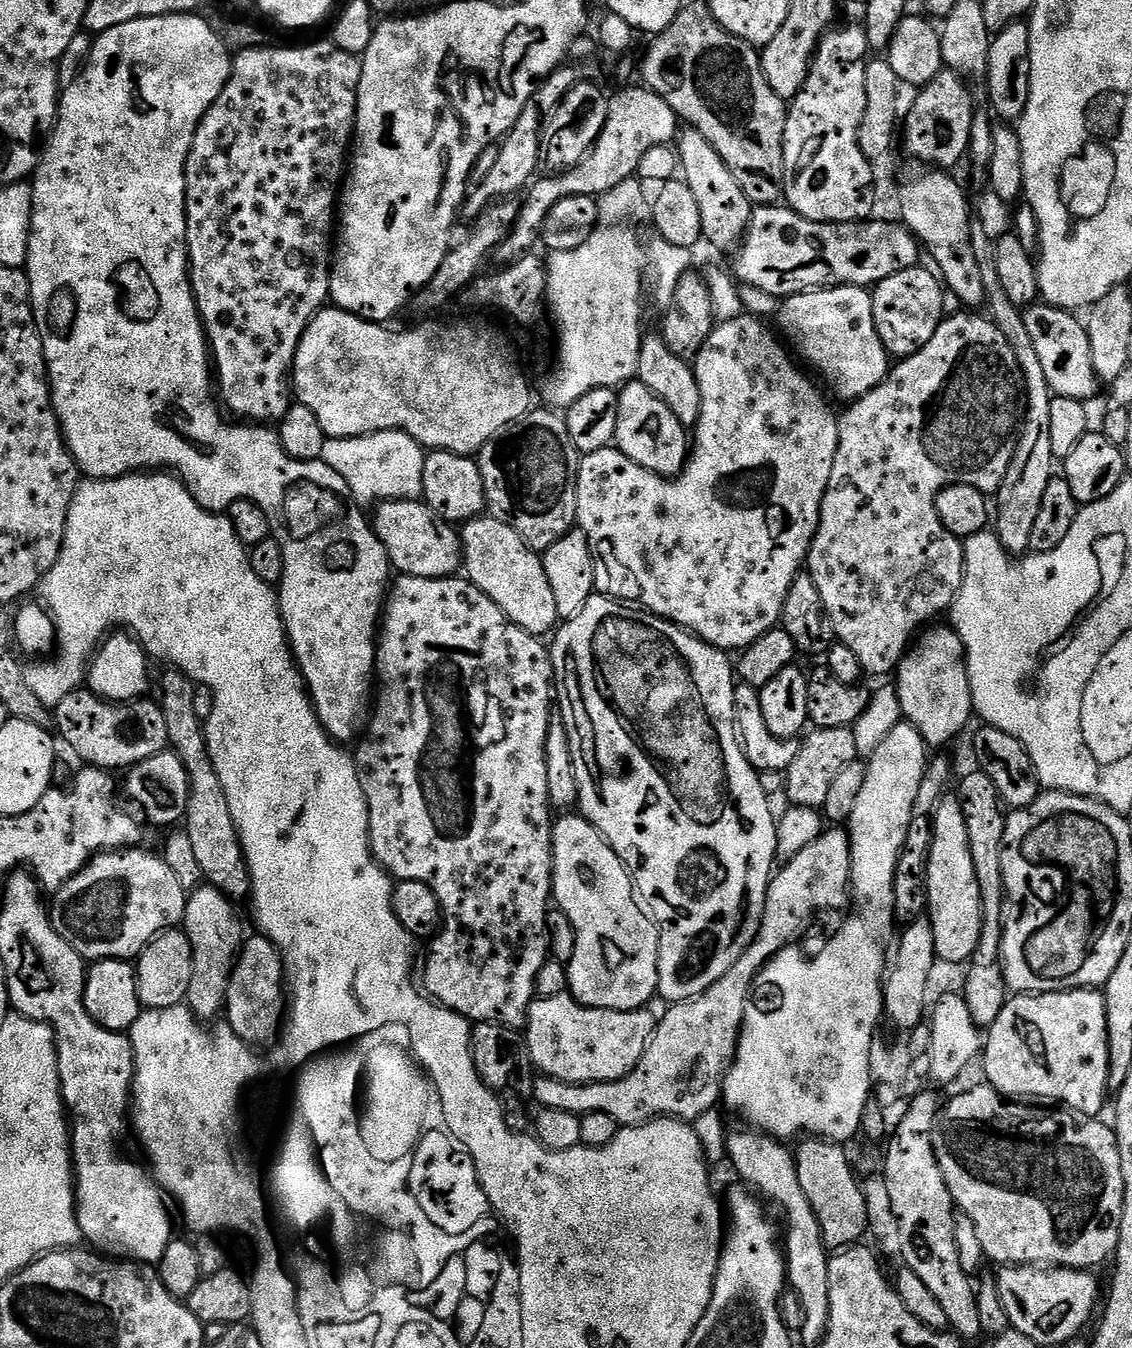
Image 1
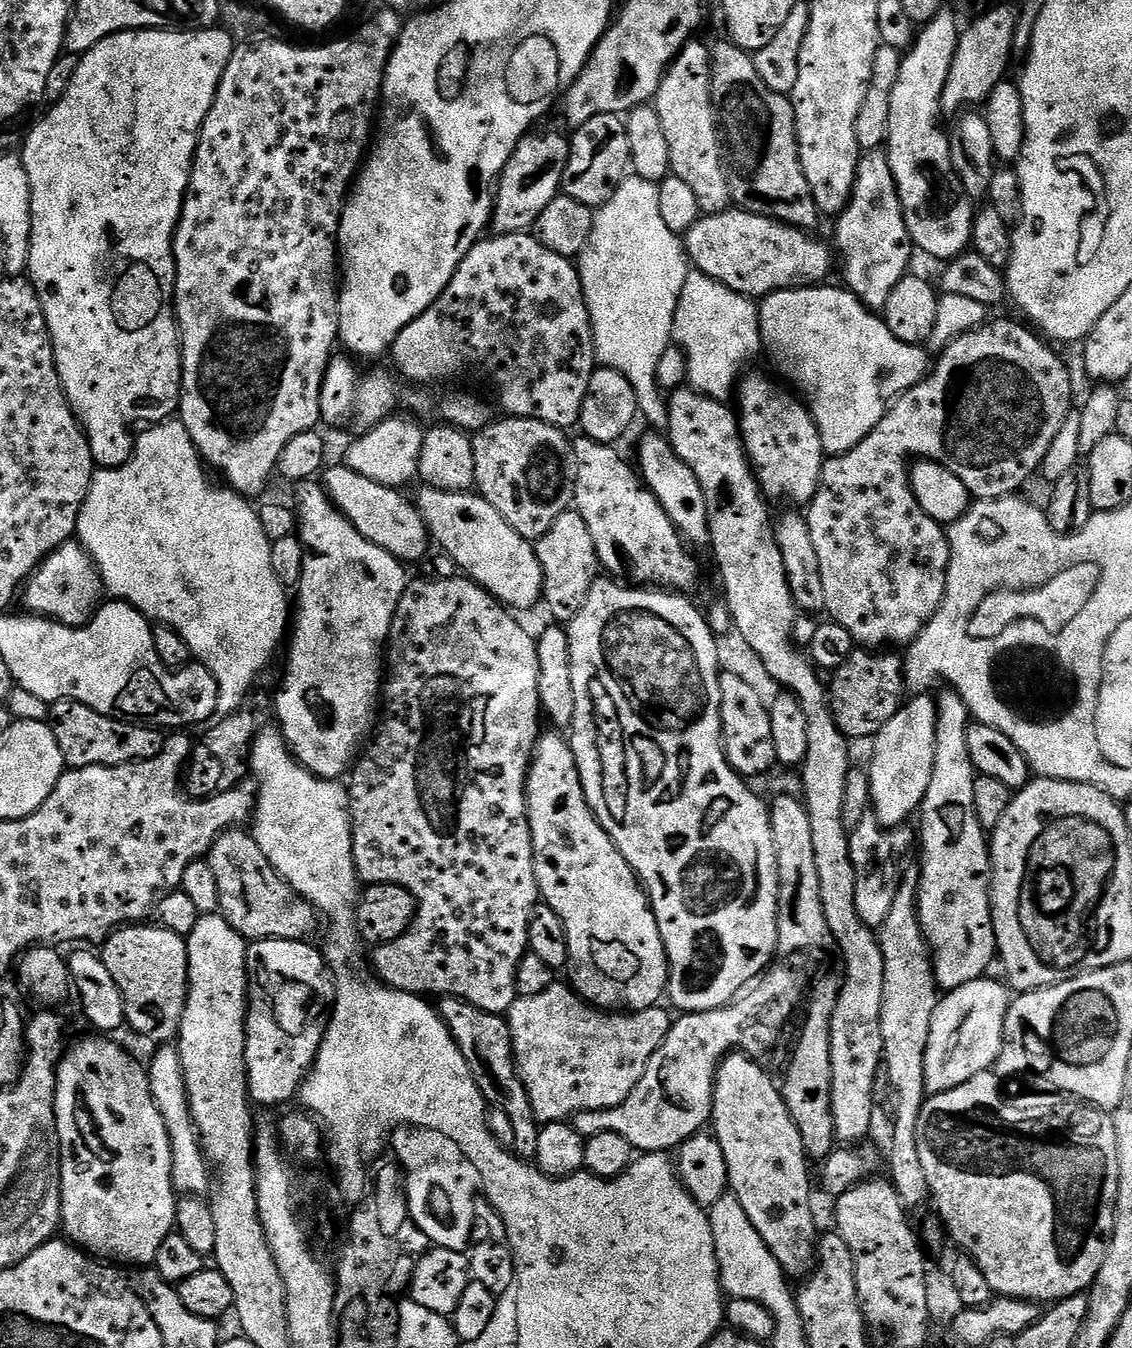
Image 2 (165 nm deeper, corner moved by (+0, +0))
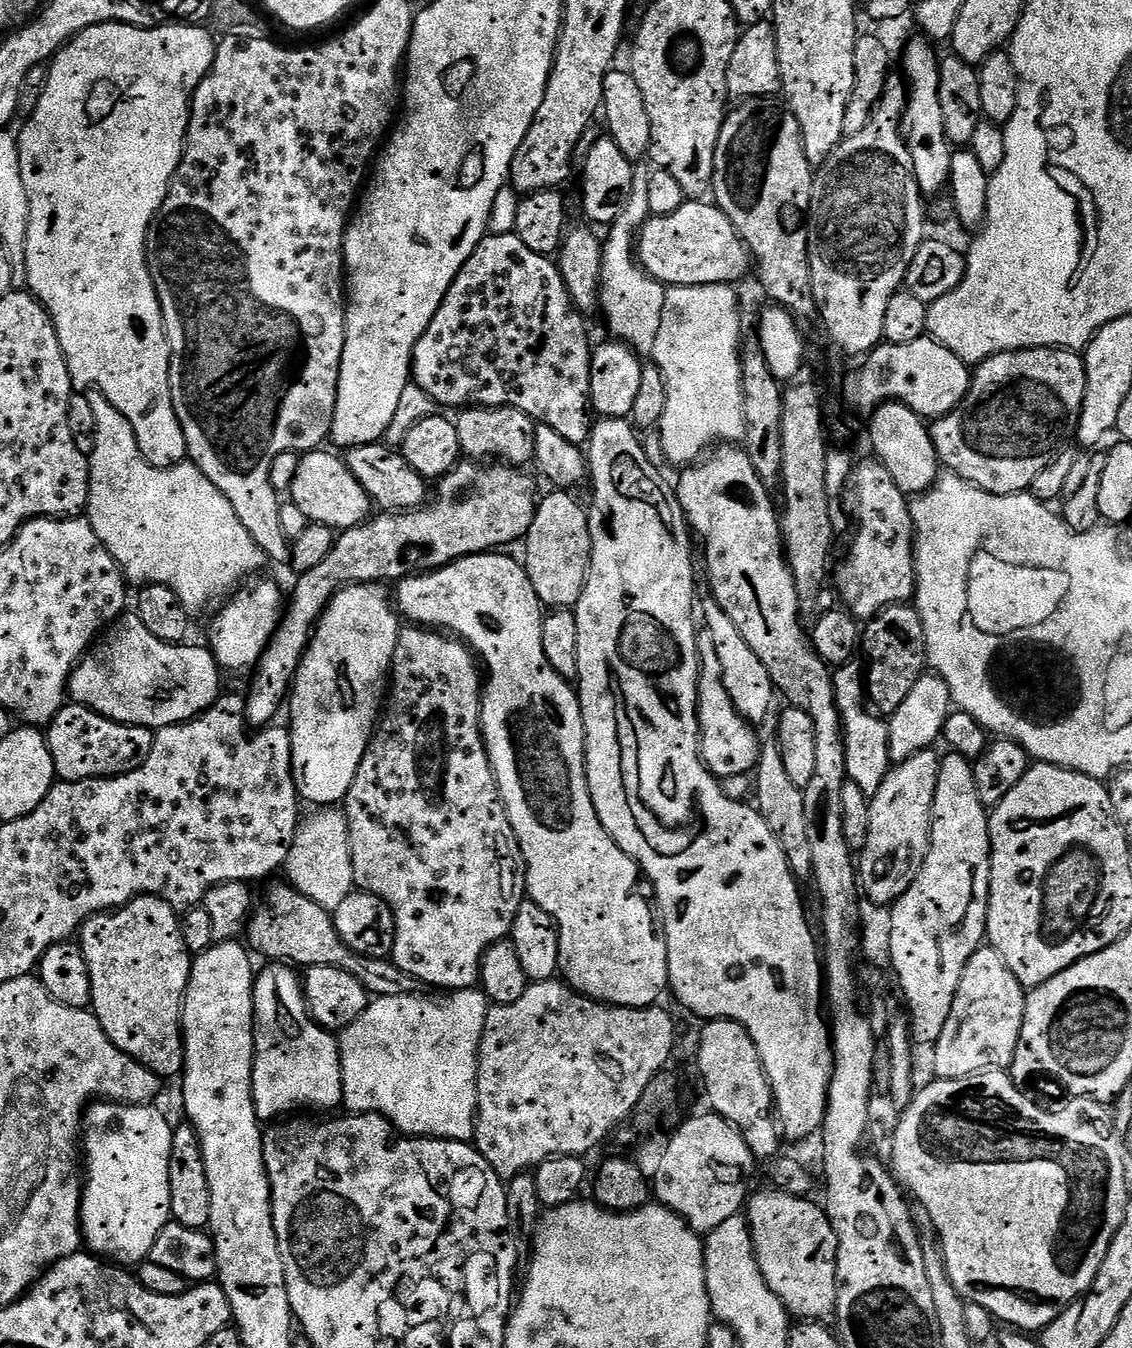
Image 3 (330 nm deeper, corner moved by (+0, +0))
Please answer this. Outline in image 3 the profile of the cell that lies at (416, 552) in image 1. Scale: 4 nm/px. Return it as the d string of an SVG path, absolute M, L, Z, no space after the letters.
M313 450L301 455L298 474L294 474L290 498L300 507L302 514L313 524L324 524L333 530L353 528L373 515L371 497L350 474L347 463L335 456L337 453Z

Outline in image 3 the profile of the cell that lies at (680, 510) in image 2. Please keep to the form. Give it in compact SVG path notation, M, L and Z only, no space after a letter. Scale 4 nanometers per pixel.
M709 602L702 612L702 620L706 623L706 631L714 642L714 650L718 654L718 663L722 666L722 682L726 682L726 690L732 695L736 707L748 717L749 724L760 726L772 708L772 696L777 695L766 666L762 666L762 658L750 650L750 642L742 638L742 630L734 626L730 614L726 614L715 602Z

